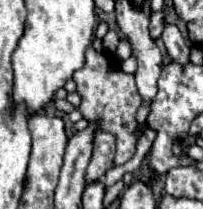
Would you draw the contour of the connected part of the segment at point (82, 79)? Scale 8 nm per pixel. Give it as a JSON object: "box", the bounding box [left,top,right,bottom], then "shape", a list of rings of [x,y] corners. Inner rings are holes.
{"box":[73,47,141,165],"shape":[[[93,47],[87,49],[87,61],[85,67],[75,71],[73,81],[77,83],[77,93],[81,95],[81,111],[83,119],[89,123],[98,124],[97,133],[109,132],[117,139],[117,151],[115,151],[115,165],[127,163],[137,147],[137,109],[141,105],[141,95],[135,87],[133,75],[127,75],[119,69],[119,63],[113,59],[113,55],[99,53]]]}

